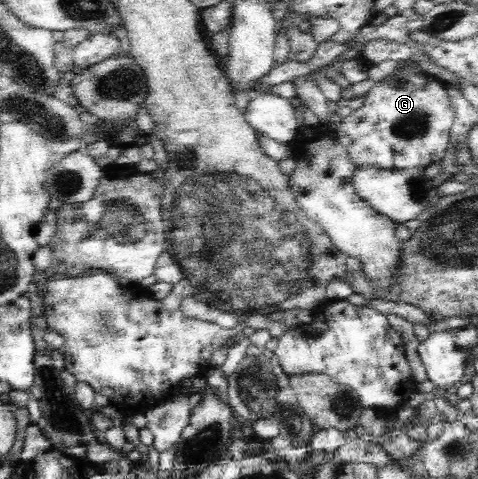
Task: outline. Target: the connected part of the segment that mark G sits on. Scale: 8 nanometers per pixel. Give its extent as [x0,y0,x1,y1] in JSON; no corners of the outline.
[335,62,456,170]

